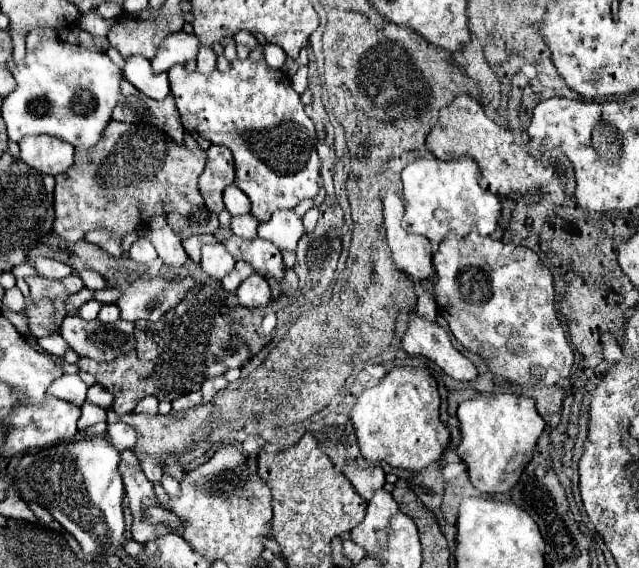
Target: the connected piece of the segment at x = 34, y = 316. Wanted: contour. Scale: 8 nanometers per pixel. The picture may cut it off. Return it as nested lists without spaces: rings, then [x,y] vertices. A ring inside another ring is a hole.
[[[43,299],[39,303],[29,301],[23,309],[23,313],[27,315],[27,325],[33,337],[47,337],[51,333],[55,333],[55,325],[53,325],[53,303],[49,299]]]

